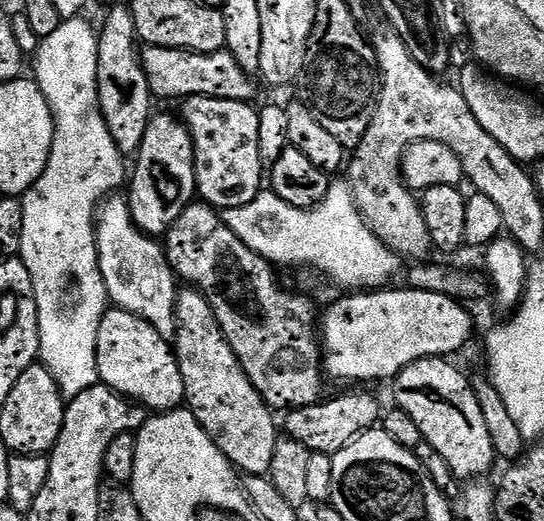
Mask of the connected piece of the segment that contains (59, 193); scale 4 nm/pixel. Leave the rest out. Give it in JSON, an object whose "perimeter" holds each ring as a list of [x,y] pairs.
{"perimeter":[[[75,18],[73,20],[63,20],[62,25],[58,27],[53,34],[41,37],[38,51],[33,53],[34,60],[33,79],[36,81],[39,90],[44,94],[48,106],[54,115],[54,141],[52,150],[48,158],[48,166],[44,174],[32,185],[27,192],[21,197],[22,209],[24,210],[24,234],[22,235],[22,251],[20,259],[22,265],[28,270],[32,278],[32,290],[36,298],[36,310],[38,311],[38,329],[40,330],[40,360],[47,370],[56,378],[58,388],[61,390],[63,397],[69,398],[76,394],[84,394],[94,384],[99,383],[98,378],[98,331],[100,322],[108,311],[108,297],[104,278],[98,269],[98,238],[96,235],[96,217],[100,211],[100,202],[105,201],[111,194],[117,193],[118,188],[127,183],[128,164],[124,159],[122,152],[118,149],[118,142],[114,135],[110,133],[106,125],[106,119],[102,116],[102,106],[100,104],[100,94],[98,93],[98,34],[99,29],[94,28],[86,21],[86,18]]]}

